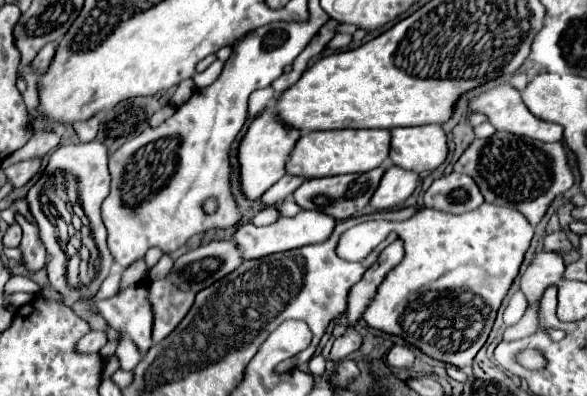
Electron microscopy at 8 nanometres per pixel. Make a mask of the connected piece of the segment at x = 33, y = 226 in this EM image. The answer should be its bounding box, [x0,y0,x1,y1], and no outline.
[16,214,46,270]

